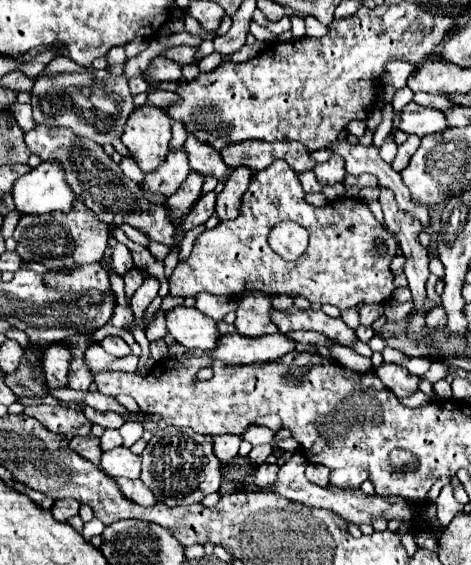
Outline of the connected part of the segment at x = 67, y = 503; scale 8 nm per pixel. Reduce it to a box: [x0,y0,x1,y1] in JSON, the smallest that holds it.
[52,498,80,522]

